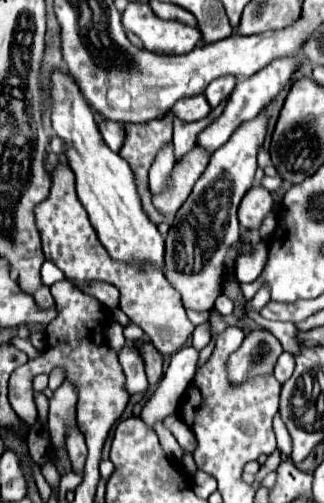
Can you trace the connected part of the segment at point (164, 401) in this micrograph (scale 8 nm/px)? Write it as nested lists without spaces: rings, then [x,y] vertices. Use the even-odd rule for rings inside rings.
[[[182,347],[172,355],[162,381],[142,407],[140,419],[148,427],[154,427],[158,421],[164,421],[178,411],[180,399],[198,369],[198,357],[200,351],[196,351],[194,347]]]

